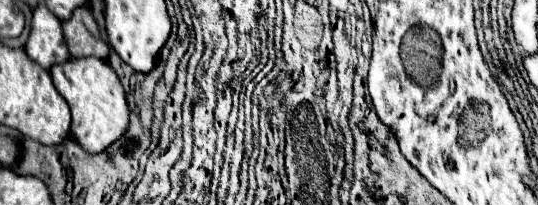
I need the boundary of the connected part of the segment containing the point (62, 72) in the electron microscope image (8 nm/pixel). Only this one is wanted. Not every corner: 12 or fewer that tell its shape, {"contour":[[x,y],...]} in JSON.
{"contour":[[100,58],[50,70],[72,110],[70,134],[90,154],[116,142],[128,104]]}

